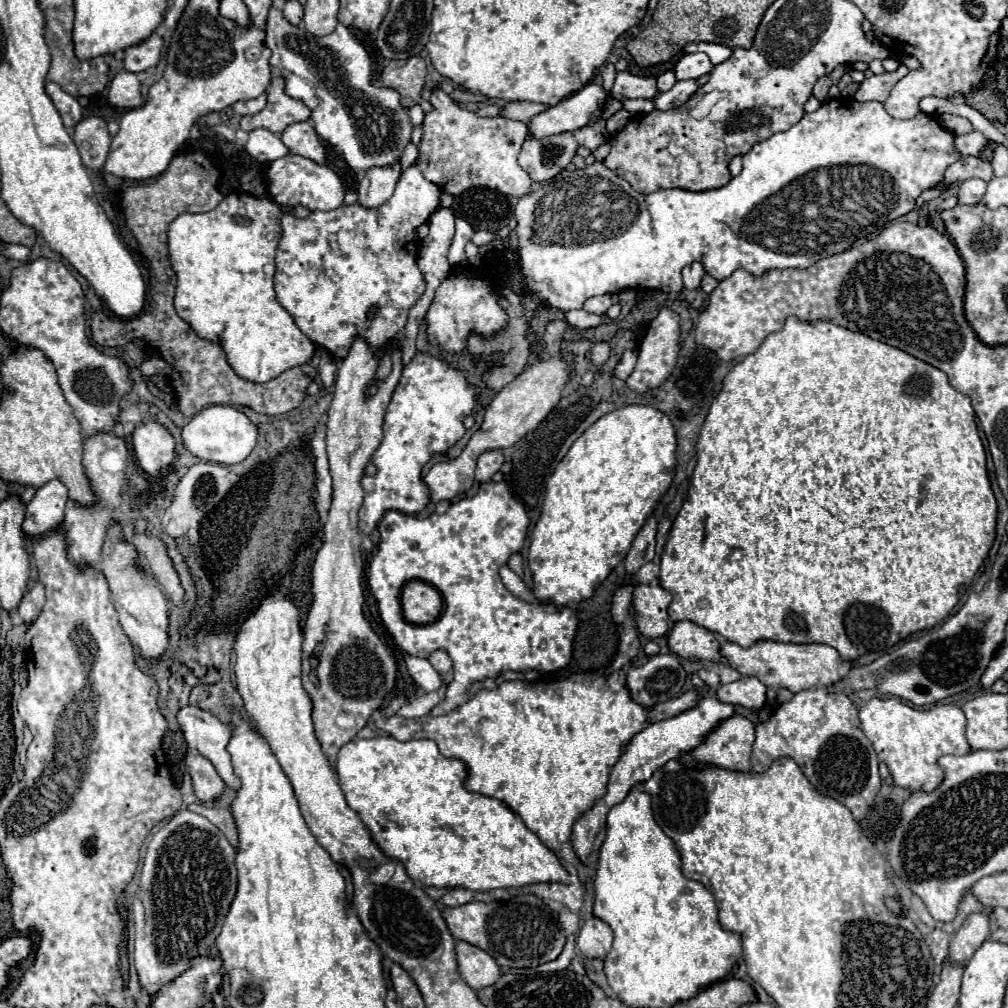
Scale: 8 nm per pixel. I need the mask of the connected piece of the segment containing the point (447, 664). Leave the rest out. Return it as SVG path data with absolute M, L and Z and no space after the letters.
M434 651L430 657L428 657L428 661L432 663L432 667L440 673L440 677L446 677L450 671L452 671L452 659L448 657L448 653L446 651Z

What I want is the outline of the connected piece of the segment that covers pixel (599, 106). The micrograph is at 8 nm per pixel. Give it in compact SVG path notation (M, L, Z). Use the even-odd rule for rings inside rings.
M588 83L578 93L572 93L570 97L562 99L556 107L550 107L544 113L536 115L528 123L528 129L536 139L544 139L556 133L576 131L588 125L588 121L600 119L606 99L608 93L604 91L602 85Z

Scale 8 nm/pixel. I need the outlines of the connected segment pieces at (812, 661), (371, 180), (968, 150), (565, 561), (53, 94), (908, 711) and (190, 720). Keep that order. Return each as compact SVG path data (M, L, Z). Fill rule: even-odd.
M758 641L748 649L742 649L736 643L722 643L720 645L722 659L736 669L740 675L754 675L758 677L766 687L778 685L792 693L798 693L802 689L812 687L828 687L836 681L840 681L850 669L852 663L844 661L836 649L828 645L796 645L796 643L778 643L778 641Z
M372 167L358 181L358 203L366 209L376 209L384 205L398 183L400 167Z
M972 129L966 135L954 137L954 147L956 147L958 155L962 155L962 157L966 157L966 155L974 155L976 157L986 147L986 143L988 143L988 139L976 129Z
M626 405L620 409L614 409L610 413L606 413L604 417L600 417L592 427L588 427L570 447L570 451L566 453L566 457L558 463L556 471L552 473L552 477L546 483L546 497L542 503L542 513L540 519L536 523L536 527L532 529L530 535L530 551L528 551L528 563L534 575L534 595L538 599L550 599L556 607L564 607L568 603L574 601L582 601L582 599L590 599L594 595L594 591L598 589L598 585L610 575L610 571L626 557L636 533L642 529L642 525L646 523L646 519L654 513L660 497L668 491L672 479L674 479L674 471L676 471L676 447L678 447L678 439L676 439L676 429L672 425L672 421L668 419L666 413L662 413L660 409L652 407L652 405Z
M46 83L46 93L52 99L54 107L58 109L58 113L60 113L60 117L64 121L64 127L72 129L82 119L80 103L72 95L64 93L56 83Z
M870 699L860 709L860 725L870 739L878 759L886 763L894 785L908 791L934 791L942 779L944 769L938 765L942 755L966 755L972 749L966 741L966 715L956 705L934 705L932 709L918 709L900 699Z
M192 705L180 707L176 719L188 747L198 749L198 753L204 755L216 767L220 779L230 789L240 789L240 781L232 771L230 755L226 751L226 743L232 737L232 729L226 723L218 721L212 713Z

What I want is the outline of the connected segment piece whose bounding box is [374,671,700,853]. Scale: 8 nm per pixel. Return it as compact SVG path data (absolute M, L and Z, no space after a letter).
M616 671L612 675L576 673L568 679L549 678L544 681L506 681L496 689L478 691L470 701L456 707L448 715L424 719L404 719L400 715L386 717L380 711L374 713L374 723L398 741L432 739L444 757L460 759L466 765L468 779L464 787L472 793L494 797L506 803L514 813L522 817L526 827L554 853L570 841L574 821L604 797L610 769L624 753L628 741L640 733L648 723L670 719L700 701L696 689L684 691L680 697L652 707L650 711L632 701L626 685L626 673Z

